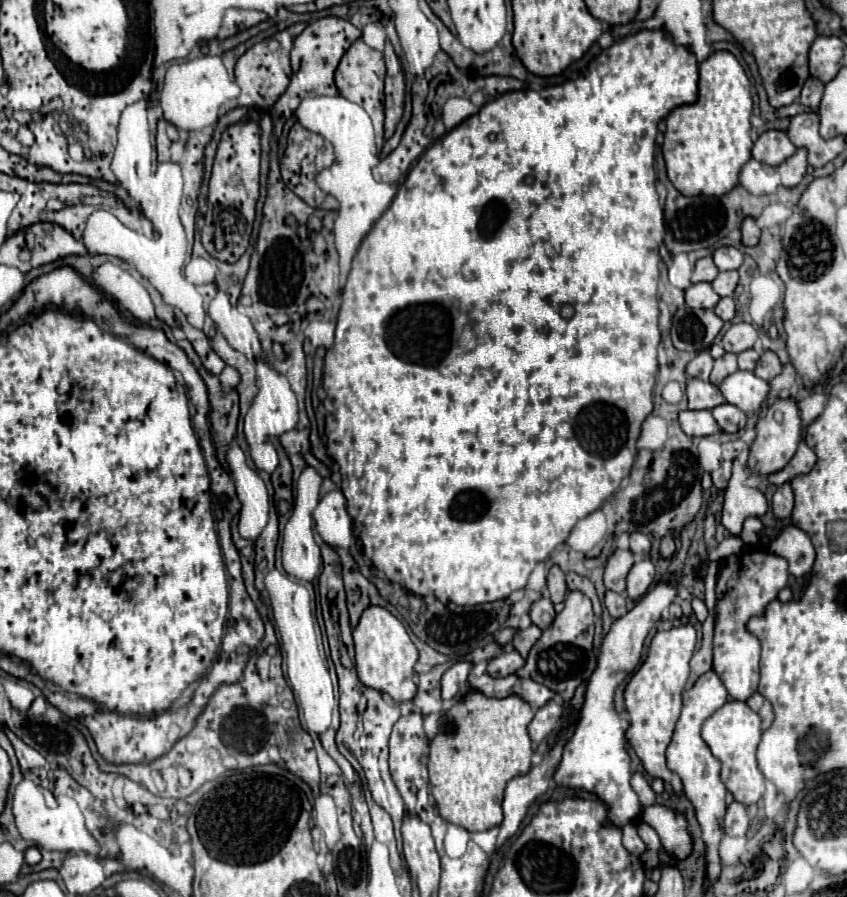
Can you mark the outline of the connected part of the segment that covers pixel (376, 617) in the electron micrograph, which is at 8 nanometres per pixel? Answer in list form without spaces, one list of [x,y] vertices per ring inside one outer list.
[[[365,608],[359,624],[353,630],[355,666],[359,680],[379,692],[387,692],[395,702],[411,700],[417,692],[413,682],[413,664],[417,662],[417,648],[411,642],[405,626],[385,608]]]

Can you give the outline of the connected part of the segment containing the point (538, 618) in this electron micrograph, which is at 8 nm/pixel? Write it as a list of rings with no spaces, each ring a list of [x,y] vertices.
[[[543,596],[537,602],[533,602],[531,604],[531,610],[529,610],[529,616],[531,616],[531,622],[535,626],[539,626],[541,630],[545,630],[553,622],[553,616],[555,616],[555,610],[553,610],[551,600],[547,596]]]

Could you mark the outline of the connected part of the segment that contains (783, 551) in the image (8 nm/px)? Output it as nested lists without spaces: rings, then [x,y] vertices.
[[[787,526],[779,538],[775,538],[769,546],[769,552],[777,552],[777,556],[789,562],[789,572],[793,576],[803,576],[811,572],[815,560],[815,548],[805,532],[795,526]]]

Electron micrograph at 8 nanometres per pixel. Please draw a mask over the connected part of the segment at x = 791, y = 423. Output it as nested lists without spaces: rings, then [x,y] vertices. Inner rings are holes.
[[[779,398],[773,406],[769,406],[767,414],[761,416],[759,422],[757,422],[757,438],[751,444],[747,468],[751,472],[757,472],[757,474],[771,474],[771,472],[777,472],[777,470],[785,468],[785,464],[793,458],[799,440],[801,440],[801,414],[799,414],[799,404],[797,404],[795,398]],[[777,410],[783,414],[781,422],[775,420],[775,412]]]

